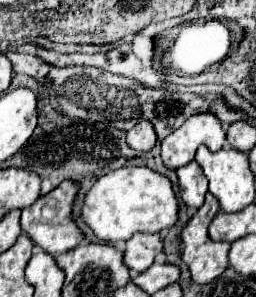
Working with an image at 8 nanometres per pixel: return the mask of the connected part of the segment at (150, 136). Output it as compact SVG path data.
M138 122L130 132L126 132L126 142L132 150L148 152L156 144L156 132L152 130L150 122Z

